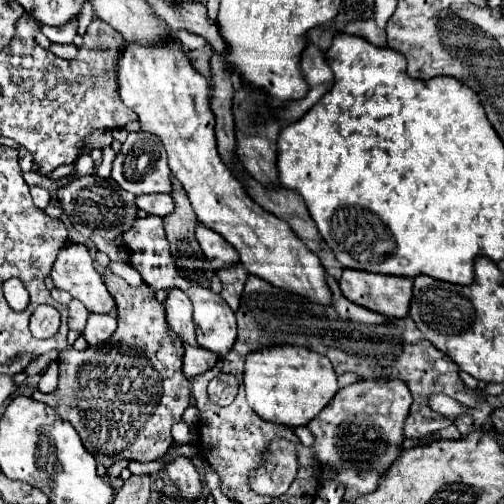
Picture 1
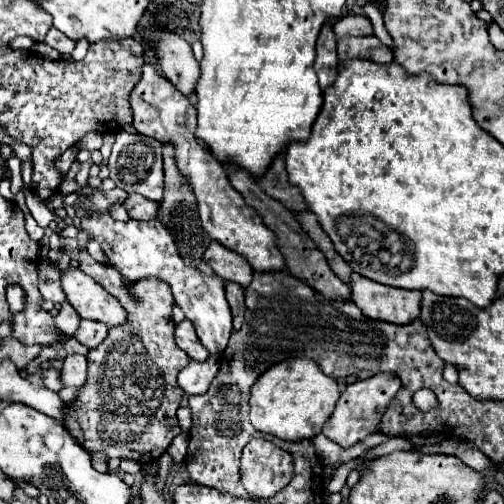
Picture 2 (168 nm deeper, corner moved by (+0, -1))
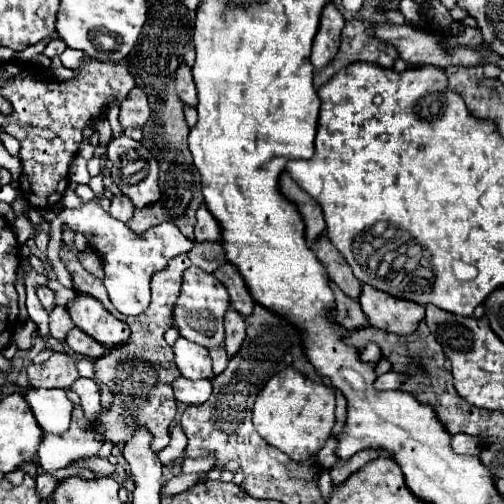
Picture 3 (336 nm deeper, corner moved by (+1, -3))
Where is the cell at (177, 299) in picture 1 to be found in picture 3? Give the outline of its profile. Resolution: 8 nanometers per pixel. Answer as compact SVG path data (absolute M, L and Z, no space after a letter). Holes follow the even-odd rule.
M180 336L174 342L172 352L174 352L174 362L176 362L176 366L184 378L200 380L200 378L212 378L214 376L212 358L210 358L208 348L198 346L198 344Z

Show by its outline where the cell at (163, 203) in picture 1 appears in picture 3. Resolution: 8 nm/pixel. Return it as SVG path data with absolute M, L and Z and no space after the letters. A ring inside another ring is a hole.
M114 196L112 198L112 206L110 206L110 216L120 220L120 222L130 222L130 218L134 216L134 204L130 202L130 198L122 196Z

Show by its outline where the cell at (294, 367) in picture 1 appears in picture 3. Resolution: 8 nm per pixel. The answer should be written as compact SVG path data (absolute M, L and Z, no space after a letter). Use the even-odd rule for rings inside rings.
M282 370L274 378L270 378L268 384L260 390L252 409L252 422L255 430L268 444L276 446L292 460L302 462L314 456L330 436L330 430L334 426L334 392L328 386L302 376L298 370Z

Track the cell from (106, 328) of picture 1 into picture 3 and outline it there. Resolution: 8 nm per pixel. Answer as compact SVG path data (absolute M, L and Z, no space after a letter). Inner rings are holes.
M78 328L70 330L70 334L66 336L66 344L74 352L78 352L78 354L90 358L90 360L96 360L96 358L100 358L106 352L106 348L100 342L94 342L94 338L90 338L86 332L82 332Z

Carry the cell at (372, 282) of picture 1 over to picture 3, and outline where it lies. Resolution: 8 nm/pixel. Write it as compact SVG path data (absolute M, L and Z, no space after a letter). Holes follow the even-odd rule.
M366 284L362 286L362 294L358 300L362 304L362 310L370 326L386 332L410 334L416 330L418 322L424 318L424 306L406 302L402 298L394 298Z

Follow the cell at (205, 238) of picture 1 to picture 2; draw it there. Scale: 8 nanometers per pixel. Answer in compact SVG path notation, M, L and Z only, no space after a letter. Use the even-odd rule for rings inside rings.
M211 242L203 260L213 268L213 272L219 278L229 280L229 282L237 282L243 288L247 288L251 284L251 278L253 278L251 264L241 254L227 250L219 242Z

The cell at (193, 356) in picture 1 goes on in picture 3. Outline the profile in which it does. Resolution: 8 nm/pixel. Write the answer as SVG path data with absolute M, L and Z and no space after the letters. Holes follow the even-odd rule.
M176 378L172 382L174 398L184 404L202 404L212 394L212 378L204 380L188 380L188 378Z

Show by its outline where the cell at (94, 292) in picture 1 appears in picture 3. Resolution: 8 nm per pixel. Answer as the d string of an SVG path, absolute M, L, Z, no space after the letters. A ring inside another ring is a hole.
M76 294L76 298L68 302L68 312L74 324L98 340L106 350L124 344L130 336L128 324L114 318L94 296Z

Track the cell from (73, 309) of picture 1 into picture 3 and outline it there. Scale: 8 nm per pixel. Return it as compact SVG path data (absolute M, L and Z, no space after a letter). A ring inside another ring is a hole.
M56 306L50 312L50 334L58 340L66 340L66 334L70 328L74 328L74 322L72 322L68 310L64 306Z

